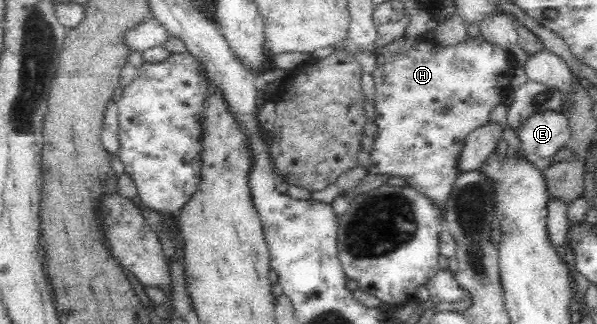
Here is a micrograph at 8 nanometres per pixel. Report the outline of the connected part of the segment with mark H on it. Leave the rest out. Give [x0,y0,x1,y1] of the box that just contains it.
[368,36,514,213]

